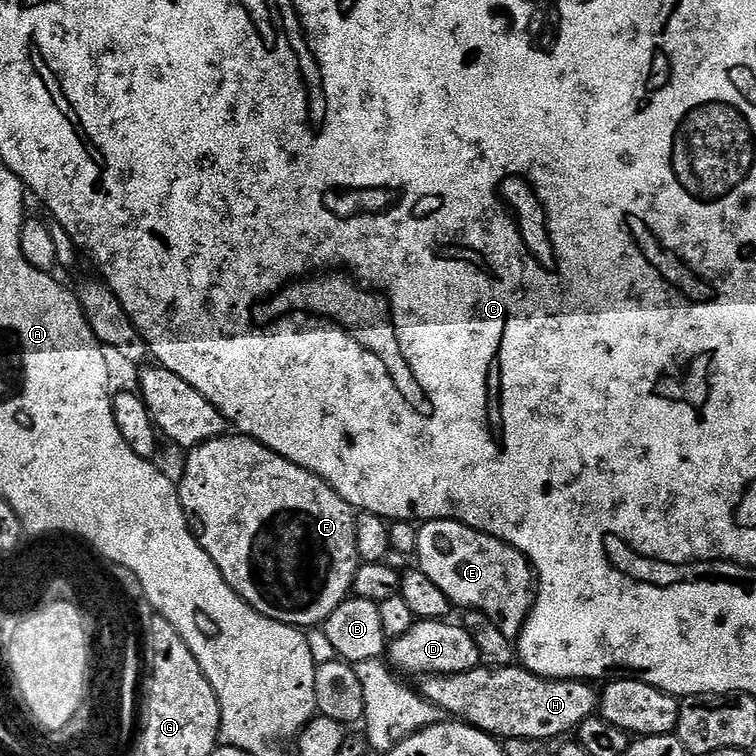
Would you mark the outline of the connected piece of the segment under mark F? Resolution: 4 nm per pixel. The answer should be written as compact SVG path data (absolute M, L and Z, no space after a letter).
M225 434L191 449L187 456L188 461L184 464L184 473L178 476L180 501L185 513L194 521L194 531L202 550L206 550L206 554L210 554L214 566L218 566L225 582L252 609L261 612L266 618L277 620L283 624L291 624L293 628L301 630L308 630L311 624L323 625L324 621L330 618L330 614L334 614L334 610L338 610L341 602L349 599L356 571L361 565L358 546L356 545L357 513L352 505L346 503L321 476L315 476L312 472L299 468L294 462L290 462L284 456L279 456L277 452L271 452L266 446L262 446L256 440L251 440L249 436Z

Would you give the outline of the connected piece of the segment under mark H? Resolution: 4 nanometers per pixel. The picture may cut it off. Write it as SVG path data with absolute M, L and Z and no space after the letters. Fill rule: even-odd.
M481 666L449 676L426 676L419 681L418 691L434 706L440 708L441 713L450 715L457 721L471 724L473 728L487 732L488 735L499 738L501 741L534 740L545 742L555 736L567 737L575 733L587 716L593 715L598 708L598 692L591 683L583 680L547 680L538 674L529 672L523 666L509 666L505 668L491 668Z

